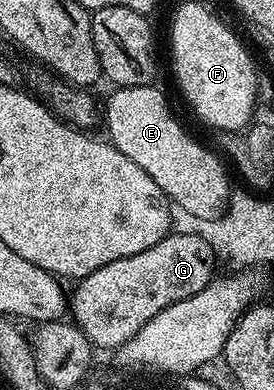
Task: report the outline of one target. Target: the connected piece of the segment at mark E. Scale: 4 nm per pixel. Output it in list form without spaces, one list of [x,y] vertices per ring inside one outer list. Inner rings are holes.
[[[152,83],[143,86],[114,87],[105,100],[105,124],[109,127],[108,139],[135,166],[143,166],[151,178],[155,178],[155,186],[163,190],[173,204],[178,204],[184,210],[191,211],[201,218],[215,219],[229,206],[231,185],[221,160],[209,148],[204,148],[193,136],[185,133],[185,128],[173,117],[165,96]]]

